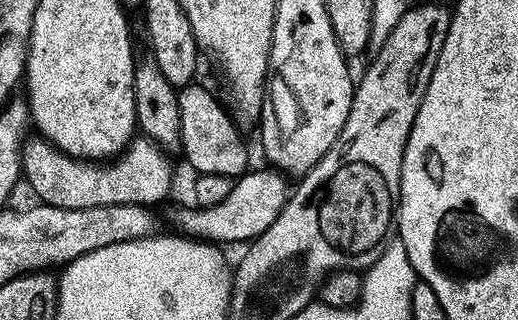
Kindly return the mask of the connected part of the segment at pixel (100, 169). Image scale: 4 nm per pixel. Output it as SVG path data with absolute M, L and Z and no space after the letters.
M33 138L26 139L23 144L22 177L42 205L91 208L101 204L137 203L149 208L157 206L171 190L173 168L170 157L148 138L133 138L122 154L106 164L70 157L46 139Z

